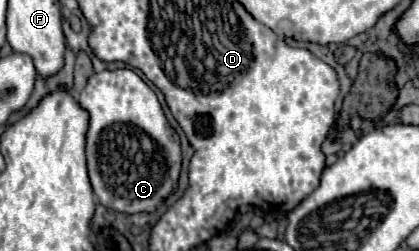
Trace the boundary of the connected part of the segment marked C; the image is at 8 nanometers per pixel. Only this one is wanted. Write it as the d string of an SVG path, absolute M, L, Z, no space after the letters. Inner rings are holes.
M130 68L102 70L88 78L78 100L90 112L86 160L98 202L122 214L156 212L178 188L182 148L154 90Z

